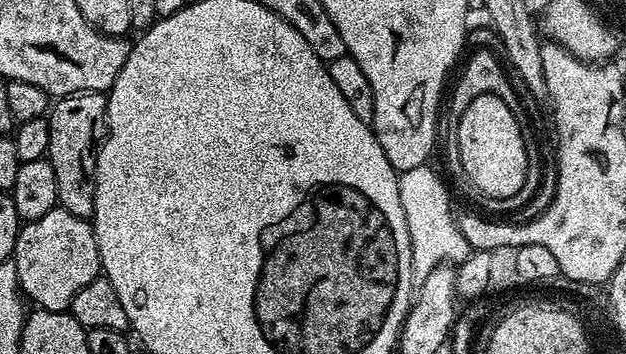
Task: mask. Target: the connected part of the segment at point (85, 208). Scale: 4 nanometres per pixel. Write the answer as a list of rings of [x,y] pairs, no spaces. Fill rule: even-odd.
[[[87,92],[62,96],[53,103],[48,114],[50,123],[50,149],[48,159],[56,176],[57,205],[72,212],[72,216],[90,220],[94,217],[94,173],[98,163],[98,148],[106,139],[107,95]]]

